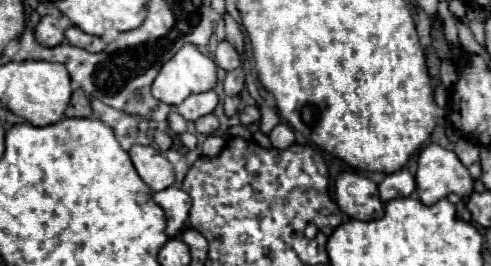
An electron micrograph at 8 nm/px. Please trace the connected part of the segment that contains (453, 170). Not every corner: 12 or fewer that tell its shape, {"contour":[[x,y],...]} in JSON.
{"contour":[[427,144],[415,170],[417,198],[431,206],[469,196],[473,180],[455,152]]}

